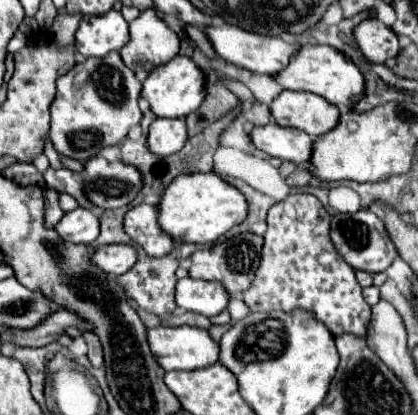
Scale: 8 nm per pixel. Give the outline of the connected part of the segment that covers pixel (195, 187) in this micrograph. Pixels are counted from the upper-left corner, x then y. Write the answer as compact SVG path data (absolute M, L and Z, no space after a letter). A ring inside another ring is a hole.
M190 174L176 176L164 190L158 204L158 224L176 244L210 244L228 232L234 224L240 224L246 218L246 212L248 206L240 190L224 182L218 174Z

